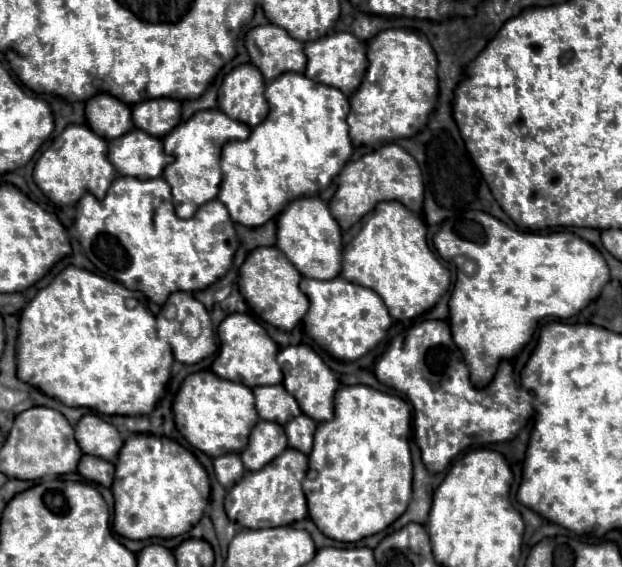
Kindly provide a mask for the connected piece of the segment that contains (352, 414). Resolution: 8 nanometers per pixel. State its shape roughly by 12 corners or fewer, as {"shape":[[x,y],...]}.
{"shape":[[338,388],[302,486],[338,542],[388,528],[412,498],[410,406]]}

